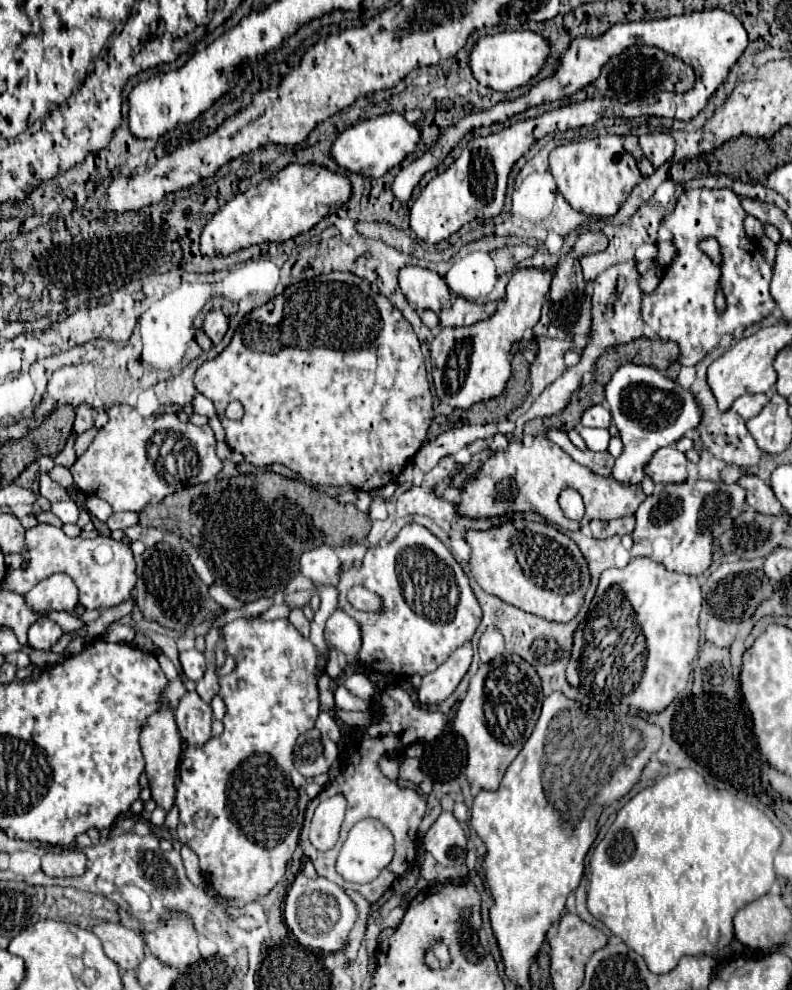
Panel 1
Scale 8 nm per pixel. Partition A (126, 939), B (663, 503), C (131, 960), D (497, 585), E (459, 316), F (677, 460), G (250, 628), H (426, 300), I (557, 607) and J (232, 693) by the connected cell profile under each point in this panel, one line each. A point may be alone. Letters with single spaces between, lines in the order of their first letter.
A C
B
D I
E
F
G J
H

